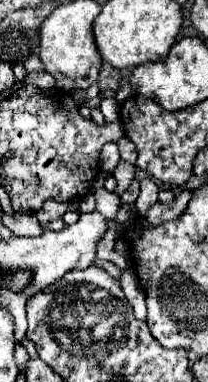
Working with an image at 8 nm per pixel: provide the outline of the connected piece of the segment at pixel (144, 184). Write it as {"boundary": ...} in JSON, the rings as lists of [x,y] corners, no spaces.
{"boundary":[[[149,177],[141,179],[141,193],[139,193],[137,201],[135,201],[139,215],[145,215],[145,211],[157,201],[157,193],[159,193],[159,187],[157,187],[157,183],[153,179],[149,179]]]}

